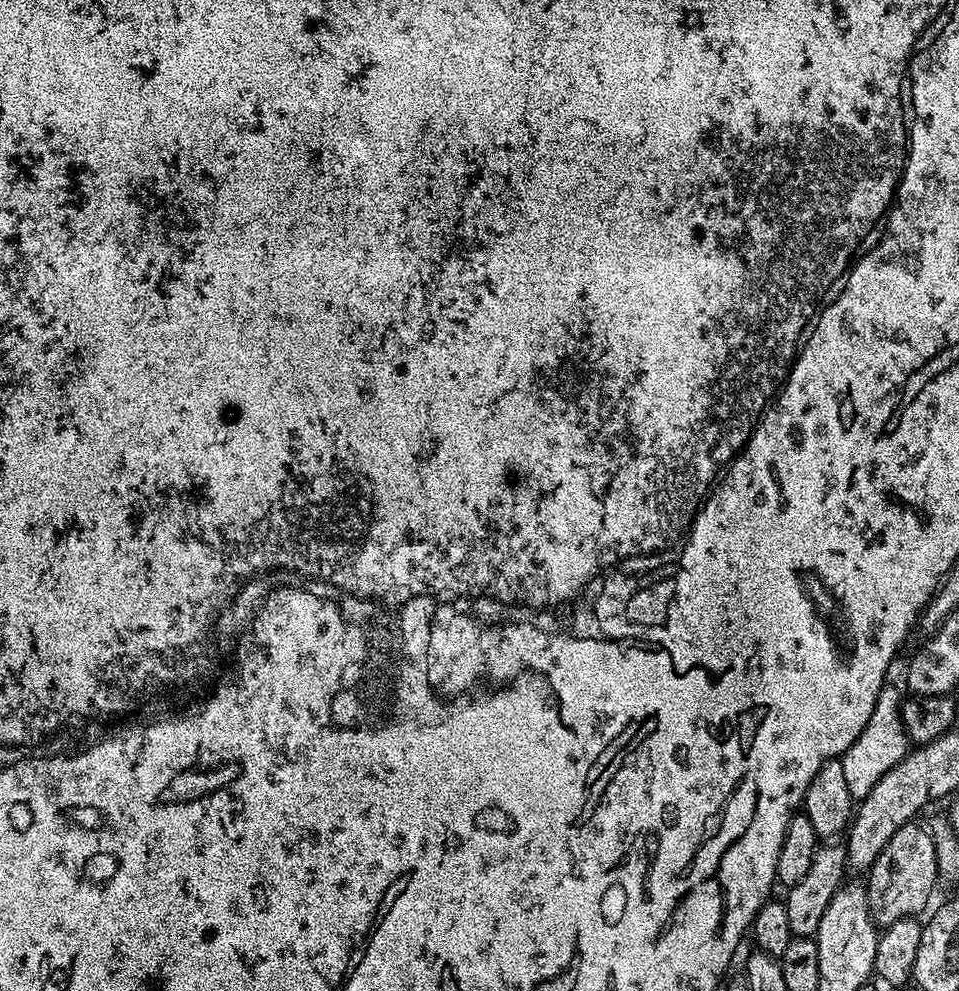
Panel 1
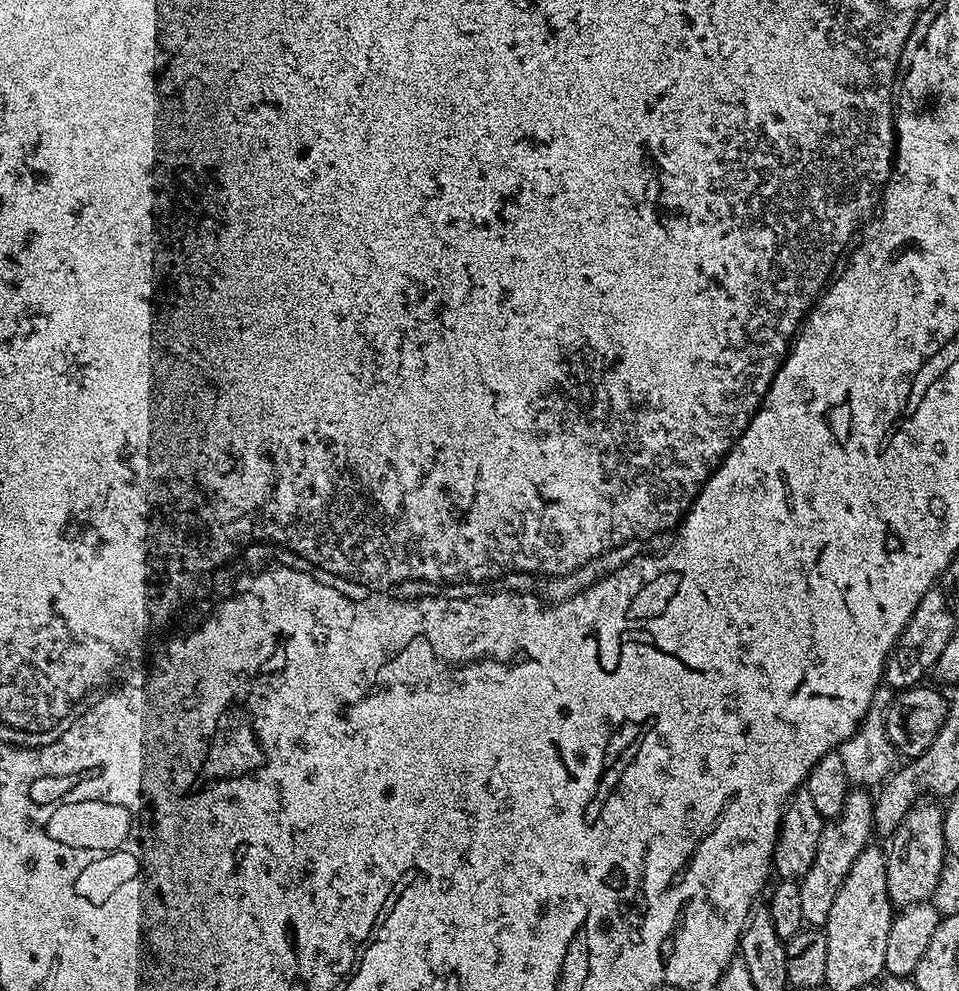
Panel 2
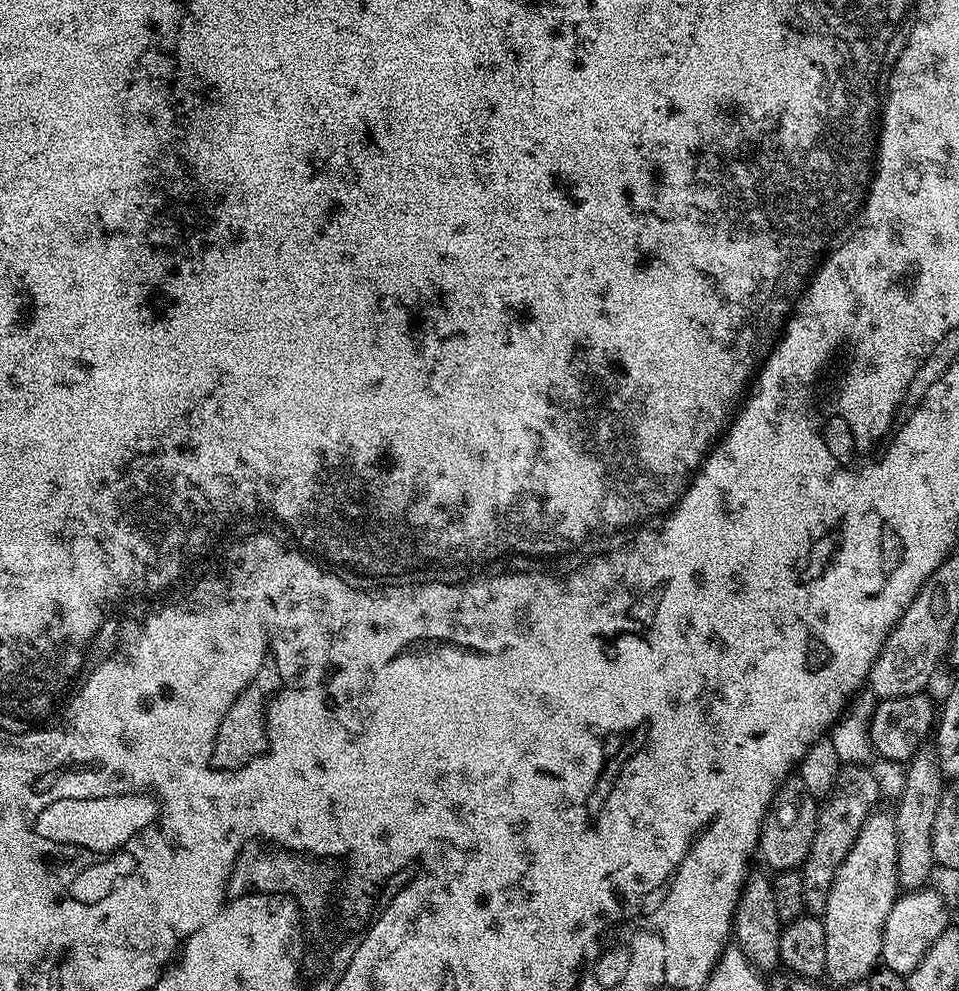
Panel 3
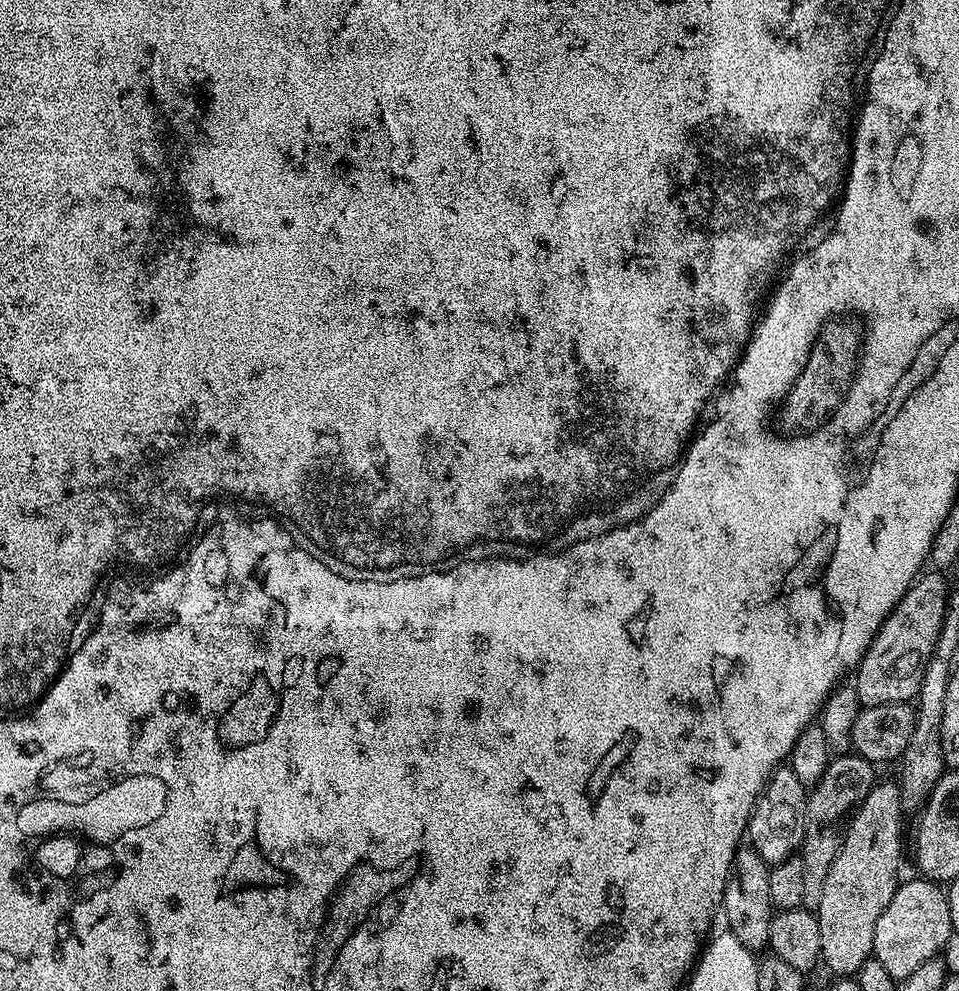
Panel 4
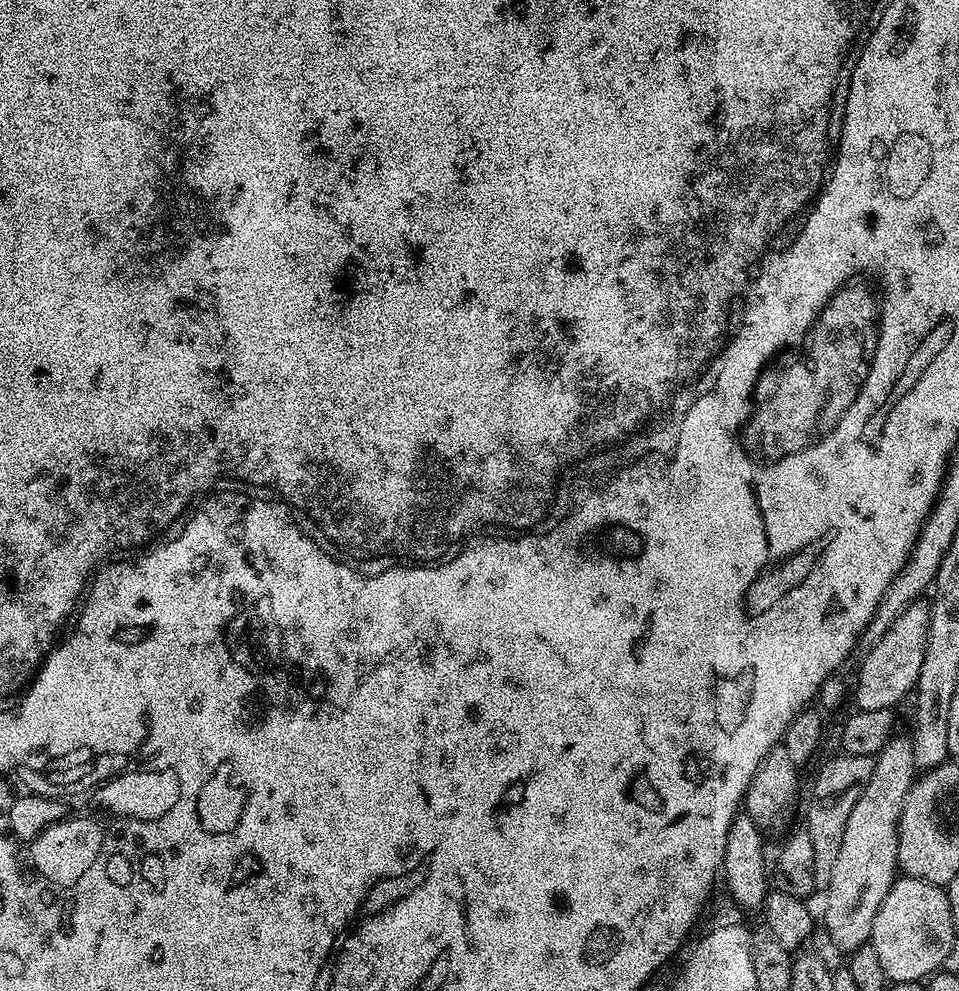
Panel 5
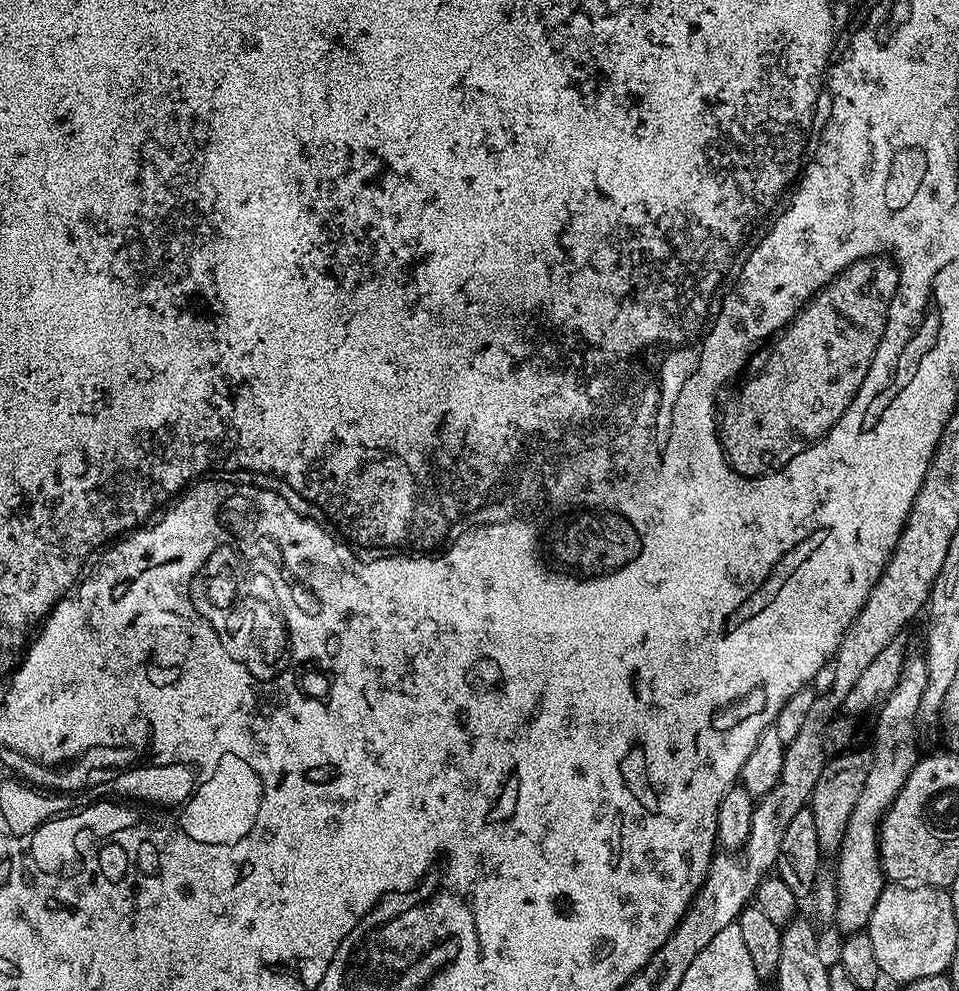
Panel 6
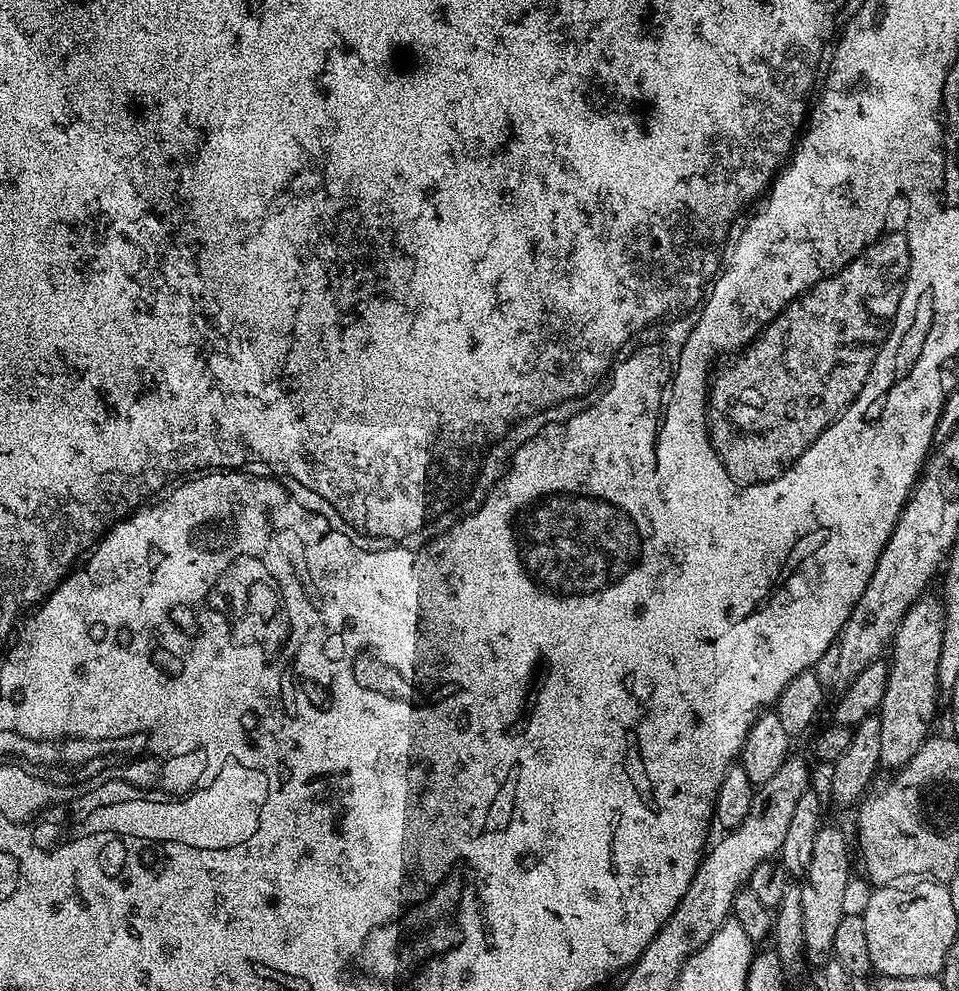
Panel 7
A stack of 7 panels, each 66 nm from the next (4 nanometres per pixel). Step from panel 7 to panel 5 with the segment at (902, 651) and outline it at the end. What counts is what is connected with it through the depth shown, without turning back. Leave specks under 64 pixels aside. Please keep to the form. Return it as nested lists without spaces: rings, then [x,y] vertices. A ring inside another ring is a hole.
[[[891,735],[880,752],[874,756],[876,765],[870,774],[870,782],[866,782],[862,794],[852,800],[850,818],[846,818],[846,831],[842,833],[842,847],[838,849],[838,858],[834,858],[834,870],[830,870],[830,878],[826,885],[828,893],[824,896],[824,928],[828,931],[829,942],[838,951],[844,952],[843,954],[856,952],[863,944],[871,941],[874,918],[893,882],[898,879],[896,858],[900,815],[908,792],[918,779],[913,752],[911,735]]]

